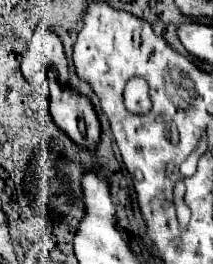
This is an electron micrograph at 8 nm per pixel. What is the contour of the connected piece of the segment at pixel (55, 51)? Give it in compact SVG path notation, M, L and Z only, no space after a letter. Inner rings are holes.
M39 22L31 34L31 40L27 42L27 50L21 56L21 72L27 80L43 80L43 70L47 70L49 64L53 64L59 70L59 78L67 82L69 70L61 40L53 30Z

